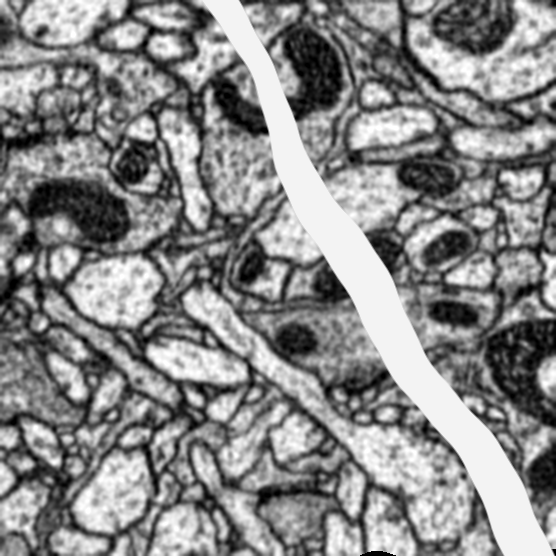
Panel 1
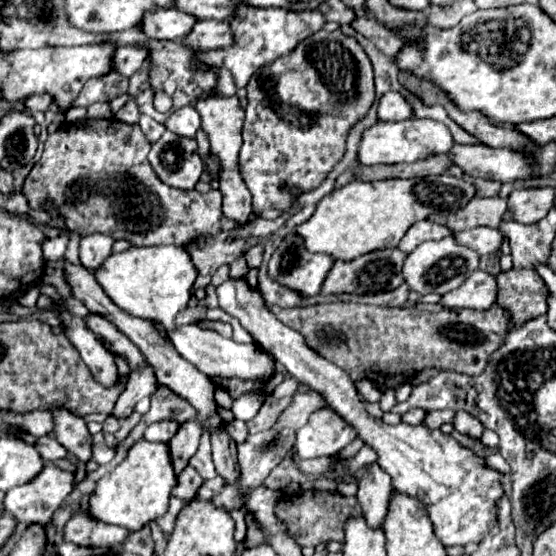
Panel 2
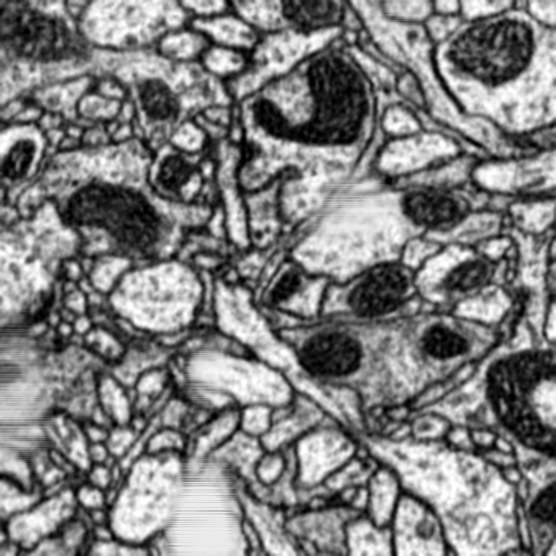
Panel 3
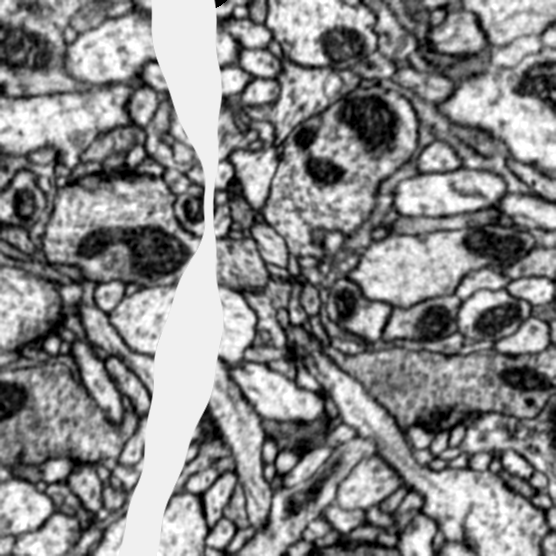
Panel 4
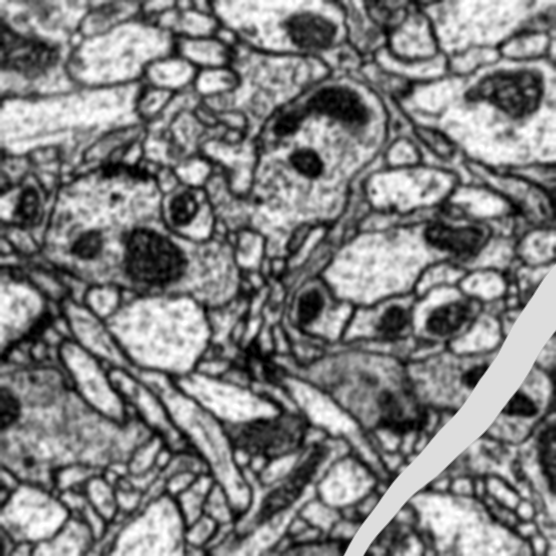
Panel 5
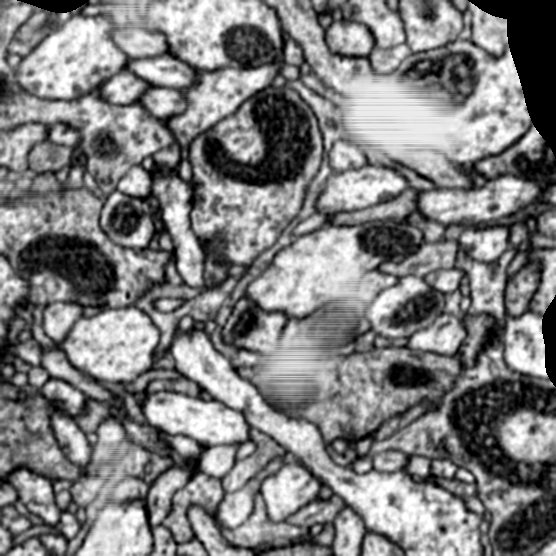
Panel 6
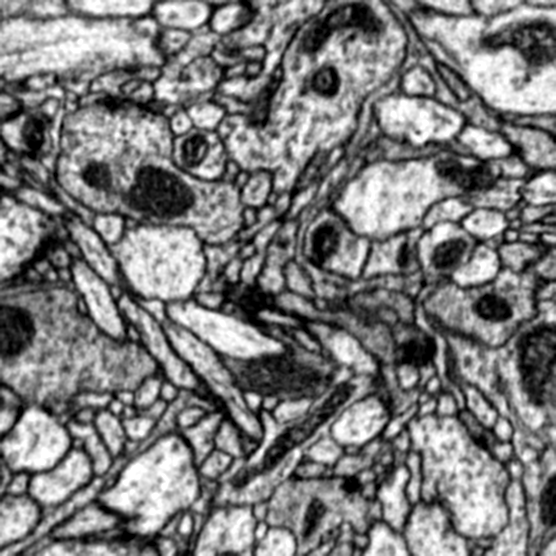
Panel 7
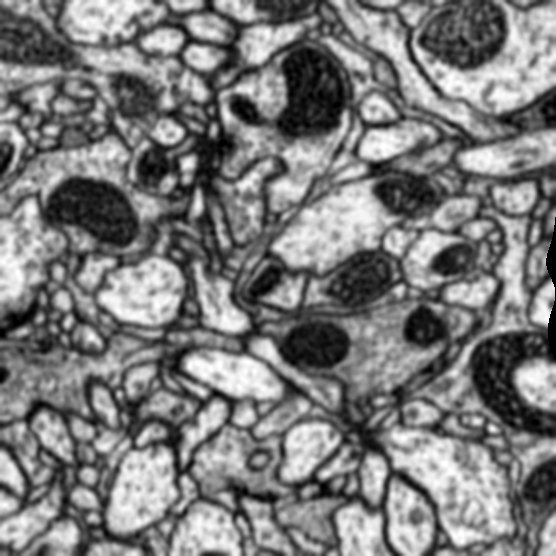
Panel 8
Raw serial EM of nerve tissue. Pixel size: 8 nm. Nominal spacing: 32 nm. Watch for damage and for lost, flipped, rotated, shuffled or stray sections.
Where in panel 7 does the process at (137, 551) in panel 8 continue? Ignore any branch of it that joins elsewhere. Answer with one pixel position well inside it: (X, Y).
(91, 521)

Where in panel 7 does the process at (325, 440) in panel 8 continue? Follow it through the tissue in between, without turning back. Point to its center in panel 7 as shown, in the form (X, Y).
(366, 420)

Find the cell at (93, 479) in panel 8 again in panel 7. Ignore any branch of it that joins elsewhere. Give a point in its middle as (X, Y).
(139, 429)

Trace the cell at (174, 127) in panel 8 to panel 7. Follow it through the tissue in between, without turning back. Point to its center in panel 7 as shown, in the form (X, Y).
(207, 116)

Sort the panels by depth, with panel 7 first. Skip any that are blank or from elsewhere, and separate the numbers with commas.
7, 5, 4, 2, 1, 6, 3, 8

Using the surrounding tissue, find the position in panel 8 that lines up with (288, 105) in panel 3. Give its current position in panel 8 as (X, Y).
(263, 97)

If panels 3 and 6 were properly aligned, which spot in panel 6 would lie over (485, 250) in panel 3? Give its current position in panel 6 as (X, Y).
(440, 280)

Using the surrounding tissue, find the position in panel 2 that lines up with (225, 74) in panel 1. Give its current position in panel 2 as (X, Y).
(267, 69)

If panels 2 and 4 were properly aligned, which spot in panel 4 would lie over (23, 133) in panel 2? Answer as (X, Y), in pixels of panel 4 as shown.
(33, 187)

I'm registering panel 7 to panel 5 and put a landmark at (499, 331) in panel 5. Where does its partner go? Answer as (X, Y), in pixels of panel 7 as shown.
(500, 262)

